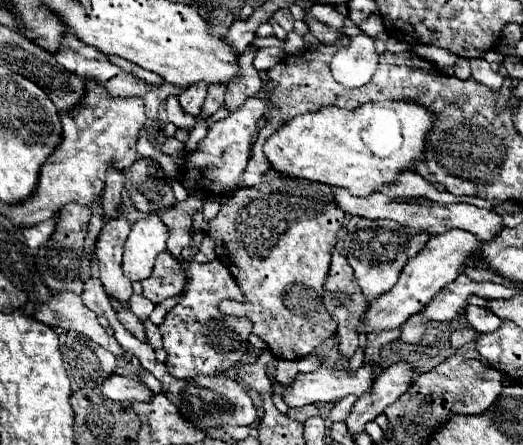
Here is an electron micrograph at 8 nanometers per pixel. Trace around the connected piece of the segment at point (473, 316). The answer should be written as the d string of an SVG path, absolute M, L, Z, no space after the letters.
M466 306L464 316L466 316L466 322L476 332L494 332L502 324L498 316L494 316L488 308L480 308L480 306Z

